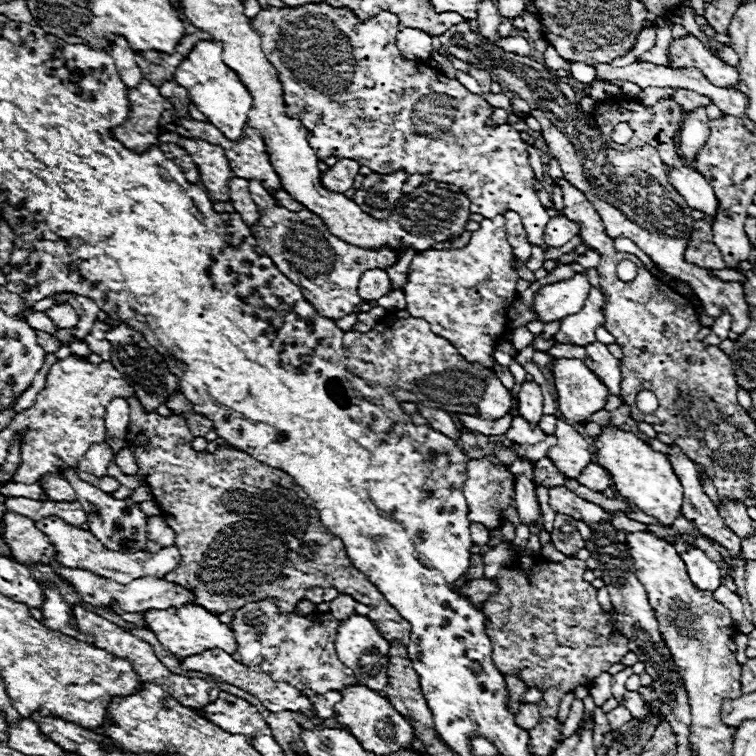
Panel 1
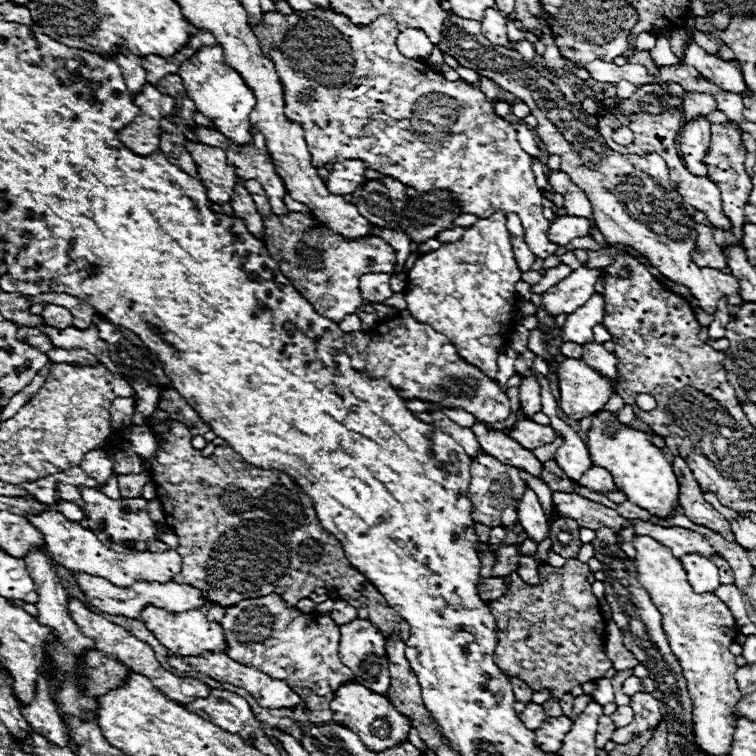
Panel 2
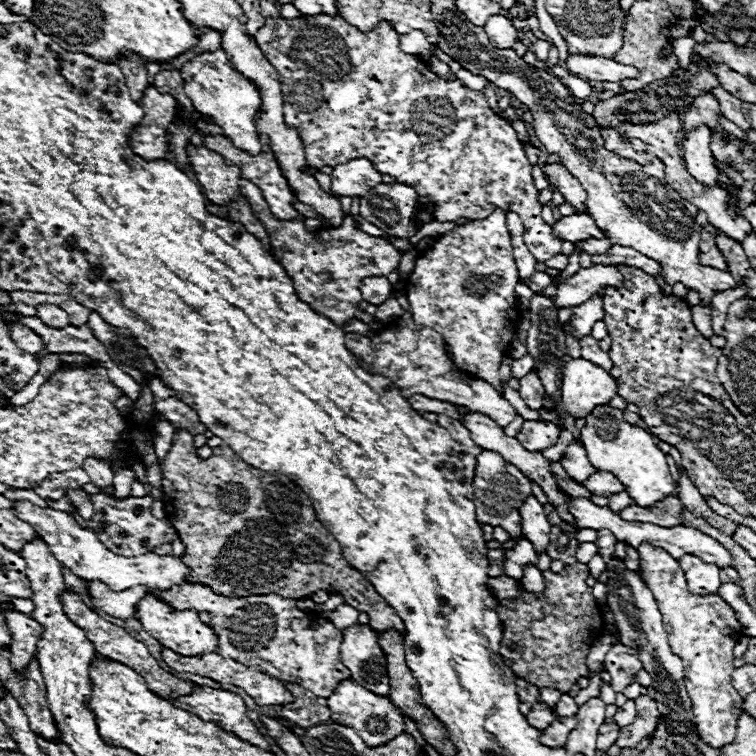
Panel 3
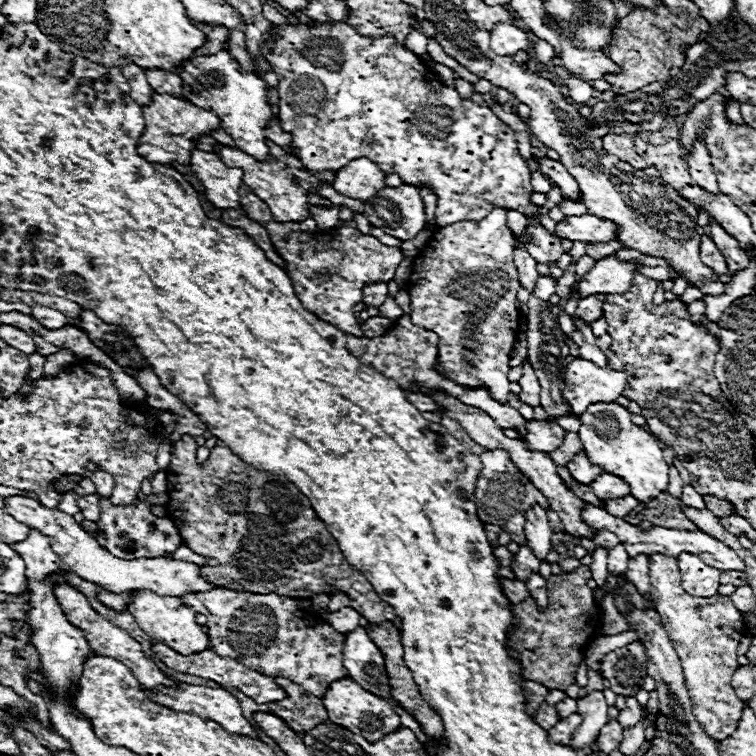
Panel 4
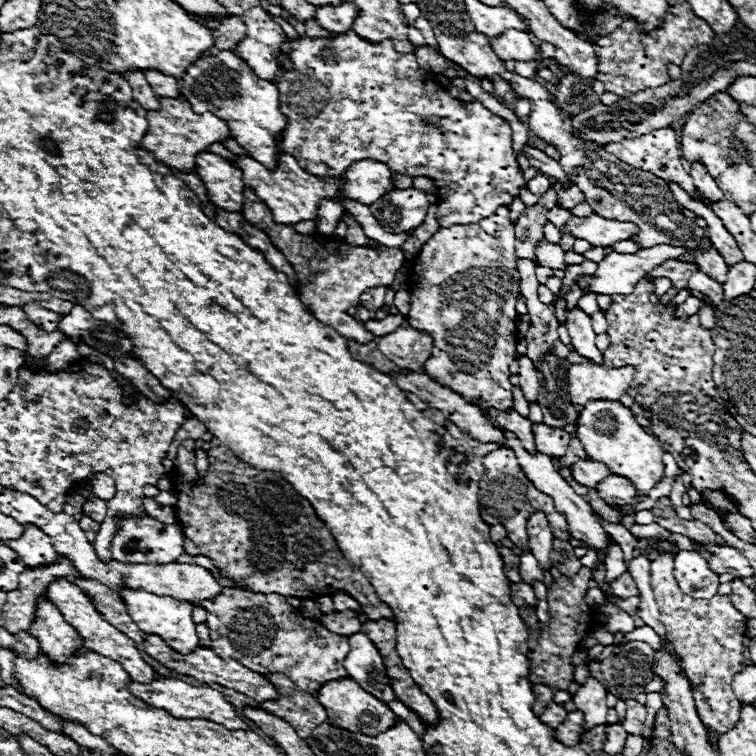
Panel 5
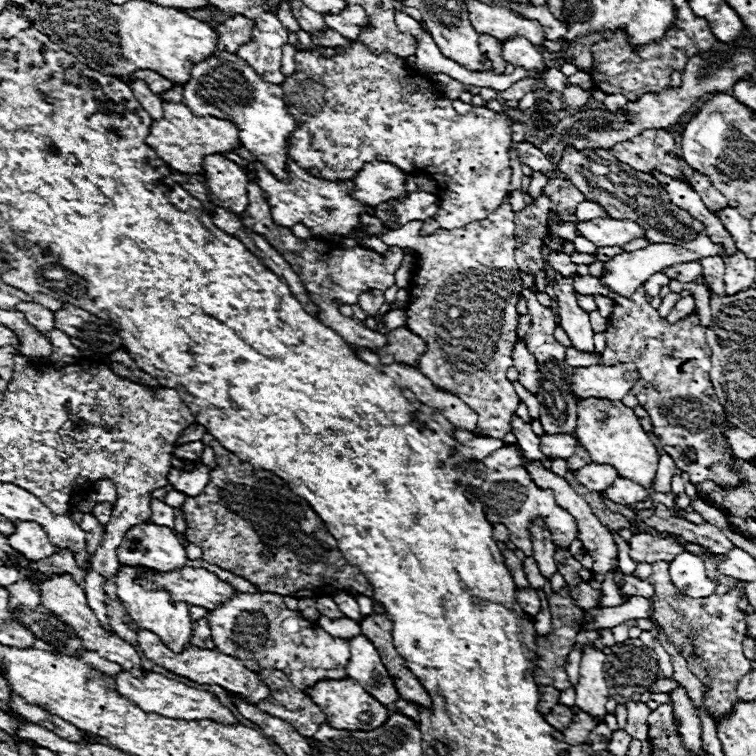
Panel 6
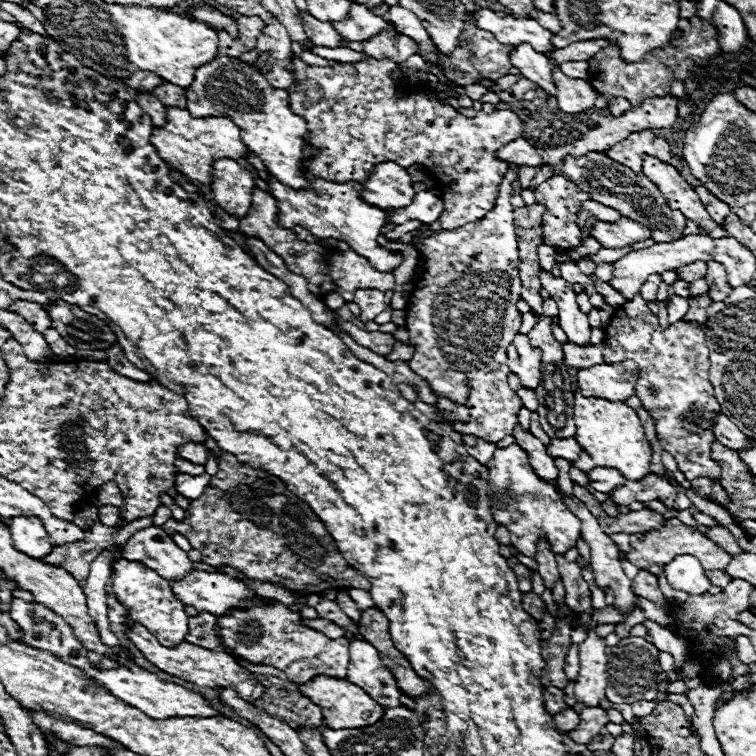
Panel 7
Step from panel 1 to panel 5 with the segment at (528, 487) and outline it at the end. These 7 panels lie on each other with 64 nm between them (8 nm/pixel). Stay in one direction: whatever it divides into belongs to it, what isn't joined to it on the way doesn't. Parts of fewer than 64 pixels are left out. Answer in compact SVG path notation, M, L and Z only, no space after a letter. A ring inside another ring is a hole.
M534 512L530 518L528 518L528 546L530 546L530 552L534 554L534 558L540 562L542 568L550 570L552 568L552 562L550 562L550 552L552 552L552 528L546 520L546 514L544 512Z

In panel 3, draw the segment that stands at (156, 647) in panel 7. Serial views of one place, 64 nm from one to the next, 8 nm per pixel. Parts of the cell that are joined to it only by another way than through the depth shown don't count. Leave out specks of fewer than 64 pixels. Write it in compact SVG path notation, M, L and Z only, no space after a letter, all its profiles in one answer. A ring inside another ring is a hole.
M168 648L162 650L162 658L164 662L174 668L176 672L192 672L192 674L200 674L200 676L206 676L206 678L212 678L220 684L234 684L238 688L244 688L248 696L252 696L256 700L258 706L280 706L280 704L290 704L294 702L294 696L292 692L284 686L284 682L264 674L264 672L258 672L256 668L252 666L244 666L232 658L224 658L220 656L218 652L210 652L210 654L198 654L198 656L180 656Z

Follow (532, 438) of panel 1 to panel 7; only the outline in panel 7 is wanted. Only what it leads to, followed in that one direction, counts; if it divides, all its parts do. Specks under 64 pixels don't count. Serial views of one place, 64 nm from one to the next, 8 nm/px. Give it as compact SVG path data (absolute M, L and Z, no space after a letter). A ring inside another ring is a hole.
M552 438L550 444L546 446L546 452L552 458L564 458L564 460L572 462L572 460L578 458L582 448L576 442L576 438Z

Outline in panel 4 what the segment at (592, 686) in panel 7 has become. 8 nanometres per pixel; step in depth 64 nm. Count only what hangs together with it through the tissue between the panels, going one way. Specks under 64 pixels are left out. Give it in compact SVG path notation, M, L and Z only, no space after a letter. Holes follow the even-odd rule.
M592 692L576 702L578 702L578 714L582 716L582 724L578 726L578 730L574 730L570 746L584 750L586 754L592 754L592 742L596 740L600 728L608 722L606 716L608 704L602 692Z

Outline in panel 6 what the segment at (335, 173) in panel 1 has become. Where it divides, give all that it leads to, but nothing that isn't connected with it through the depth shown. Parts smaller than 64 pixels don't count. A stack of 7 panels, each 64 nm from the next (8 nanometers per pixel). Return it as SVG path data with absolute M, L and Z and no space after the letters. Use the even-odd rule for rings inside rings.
M366 162L356 178L352 178L352 198L366 206L376 206L390 198L402 198L406 196L404 178L406 174L388 162Z

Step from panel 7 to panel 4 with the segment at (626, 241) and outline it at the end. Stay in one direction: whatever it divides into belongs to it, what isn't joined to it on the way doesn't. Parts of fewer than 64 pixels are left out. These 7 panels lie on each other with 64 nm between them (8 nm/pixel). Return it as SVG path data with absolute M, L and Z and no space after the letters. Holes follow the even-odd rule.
M592 214L566 216L556 224L556 236L568 238L572 242L608 242L614 240L616 226L608 220L600 220Z

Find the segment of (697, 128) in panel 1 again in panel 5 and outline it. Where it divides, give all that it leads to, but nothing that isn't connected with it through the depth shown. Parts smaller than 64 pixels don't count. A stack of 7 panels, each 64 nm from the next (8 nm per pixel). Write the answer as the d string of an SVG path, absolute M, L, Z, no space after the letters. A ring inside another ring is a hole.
M694 162L692 168L690 168L690 176L694 180L694 186L700 190L700 194L712 202L718 202L724 194L722 190L716 186L716 180L708 174L706 166L700 164L700 162Z

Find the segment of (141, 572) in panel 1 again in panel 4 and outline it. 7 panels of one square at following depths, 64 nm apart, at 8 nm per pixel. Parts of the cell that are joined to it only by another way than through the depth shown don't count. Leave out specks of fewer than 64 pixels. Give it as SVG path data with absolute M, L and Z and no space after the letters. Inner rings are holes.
M10 496L6 500L6 512L12 514L16 520L28 524L34 530L40 530L44 536L50 538L50 546L54 554L68 566L70 572L80 576L82 580L94 582L104 586L112 592L130 592L130 590L150 590L160 596L182 596L186 592L208 592L214 586L206 582L196 564L174 560L174 558L136 558L124 560L112 556L106 548L102 548L96 536L88 534L70 514L60 510L48 510L46 506L38 504L26 496Z

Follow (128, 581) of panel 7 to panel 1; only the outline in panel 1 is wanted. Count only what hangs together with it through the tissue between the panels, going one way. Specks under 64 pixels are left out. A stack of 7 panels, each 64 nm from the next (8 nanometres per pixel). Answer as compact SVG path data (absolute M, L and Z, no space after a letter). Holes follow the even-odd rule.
M180 606L176 610L148 610L144 616L148 622L148 628L156 634L160 644L164 648L172 650L172 654L176 654L178 658L202 654L204 650L212 650L212 648L228 650L228 654L234 654L238 650L232 628L228 624L220 622L218 616L210 614L202 606Z

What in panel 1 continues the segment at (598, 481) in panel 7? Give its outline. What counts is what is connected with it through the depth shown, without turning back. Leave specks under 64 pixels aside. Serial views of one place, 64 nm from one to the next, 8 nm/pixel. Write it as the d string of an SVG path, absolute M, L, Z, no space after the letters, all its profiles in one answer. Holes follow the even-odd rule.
M556 420L554 436L558 438L558 442L546 452L546 456L552 458L552 464L558 466L558 470L566 478L576 478L584 470L584 466L592 462L588 442L580 432L576 432L570 424L562 420Z

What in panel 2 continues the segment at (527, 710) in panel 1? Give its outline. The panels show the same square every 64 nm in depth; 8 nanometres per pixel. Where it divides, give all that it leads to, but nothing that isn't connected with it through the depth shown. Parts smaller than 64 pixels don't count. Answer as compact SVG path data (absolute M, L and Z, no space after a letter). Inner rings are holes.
M526 704L526 708L520 712L520 720L524 722L524 726L528 726L530 730L540 728L546 722L546 714L542 710L540 704Z

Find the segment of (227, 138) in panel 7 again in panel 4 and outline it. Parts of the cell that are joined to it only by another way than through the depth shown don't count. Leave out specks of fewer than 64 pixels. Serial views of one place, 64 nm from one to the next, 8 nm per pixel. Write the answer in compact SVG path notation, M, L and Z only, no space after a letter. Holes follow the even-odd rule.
M152 92L152 102L142 110L144 110L146 128L136 144L136 150L142 158L148 158L148 162L188 166L190 152L196 148L196 136L204 136L210 130L220 128L220 120L216 118L216 114L196 110L196 106L192 106L188 100L180 100L170 94ZM162 136L172 136L172 138L162 138Z

